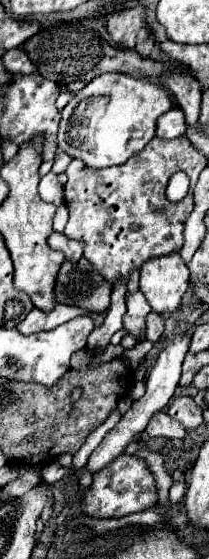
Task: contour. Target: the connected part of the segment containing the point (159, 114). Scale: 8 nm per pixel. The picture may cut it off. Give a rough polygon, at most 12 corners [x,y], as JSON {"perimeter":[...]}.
{"perimeter":[[101,74],[61,110],[59,150],[125,164],[187,124],[167,90]]}

